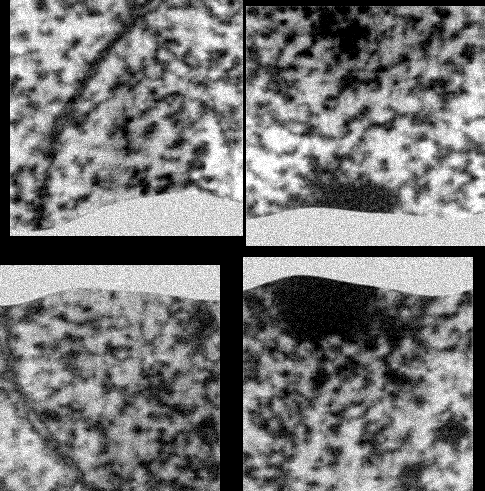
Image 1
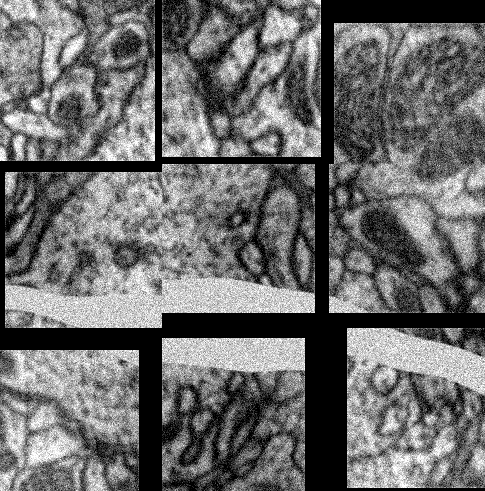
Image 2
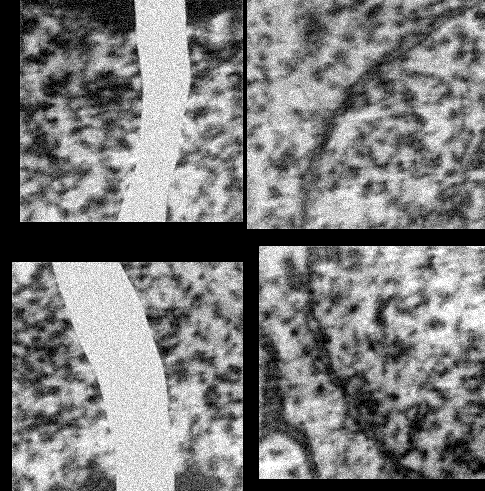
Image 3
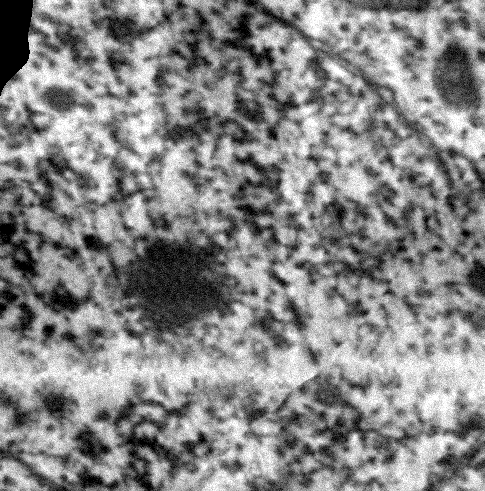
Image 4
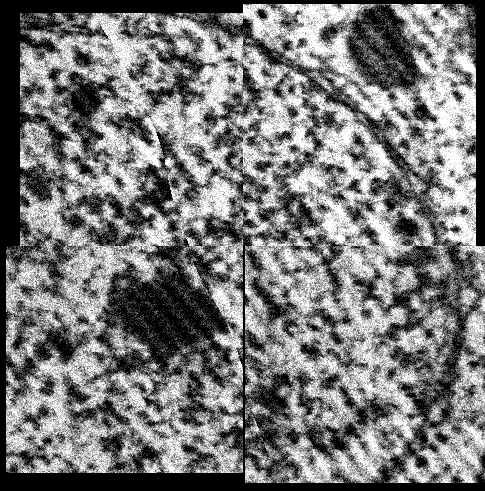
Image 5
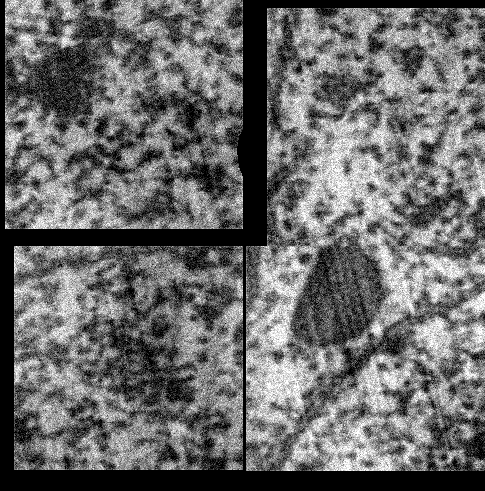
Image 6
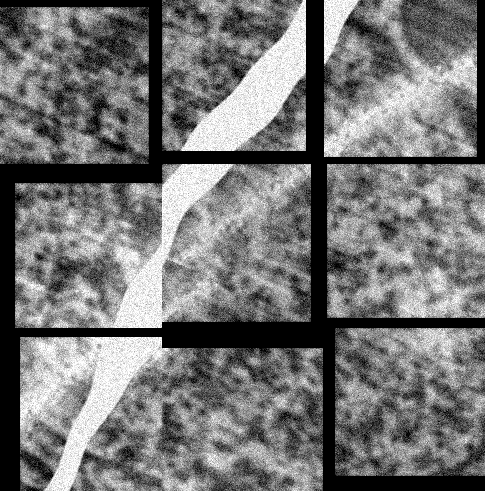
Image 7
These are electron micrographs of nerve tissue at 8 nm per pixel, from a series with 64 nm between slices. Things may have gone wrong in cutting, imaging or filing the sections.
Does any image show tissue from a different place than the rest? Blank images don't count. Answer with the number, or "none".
2

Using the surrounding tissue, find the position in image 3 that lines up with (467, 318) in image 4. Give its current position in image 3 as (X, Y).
(343, 291)

